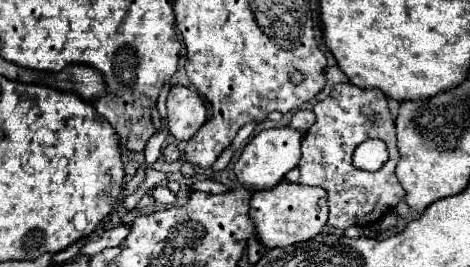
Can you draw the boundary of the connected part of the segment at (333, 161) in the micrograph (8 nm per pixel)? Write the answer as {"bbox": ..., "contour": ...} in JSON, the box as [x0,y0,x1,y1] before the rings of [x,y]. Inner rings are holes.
{"bbox":[300,83,404,229],"contour":[[[352,83],[336,85],[330,95],[314,105],[316,123],[304,135],[300,159],[300,185],[318,185],[328,193],[328,225],[348,229],[352,225],[364,227],[376,223],[386,211],[394,209],[404,199],[404,189],[394,175],[400,159],[396,149],[394,121],[390,117],[386,97],[378,89],[360,89]],[[366,139],[380,139],[386,143],[390,159],[374,173],[360,171],[352,165],[354,149]]]}

